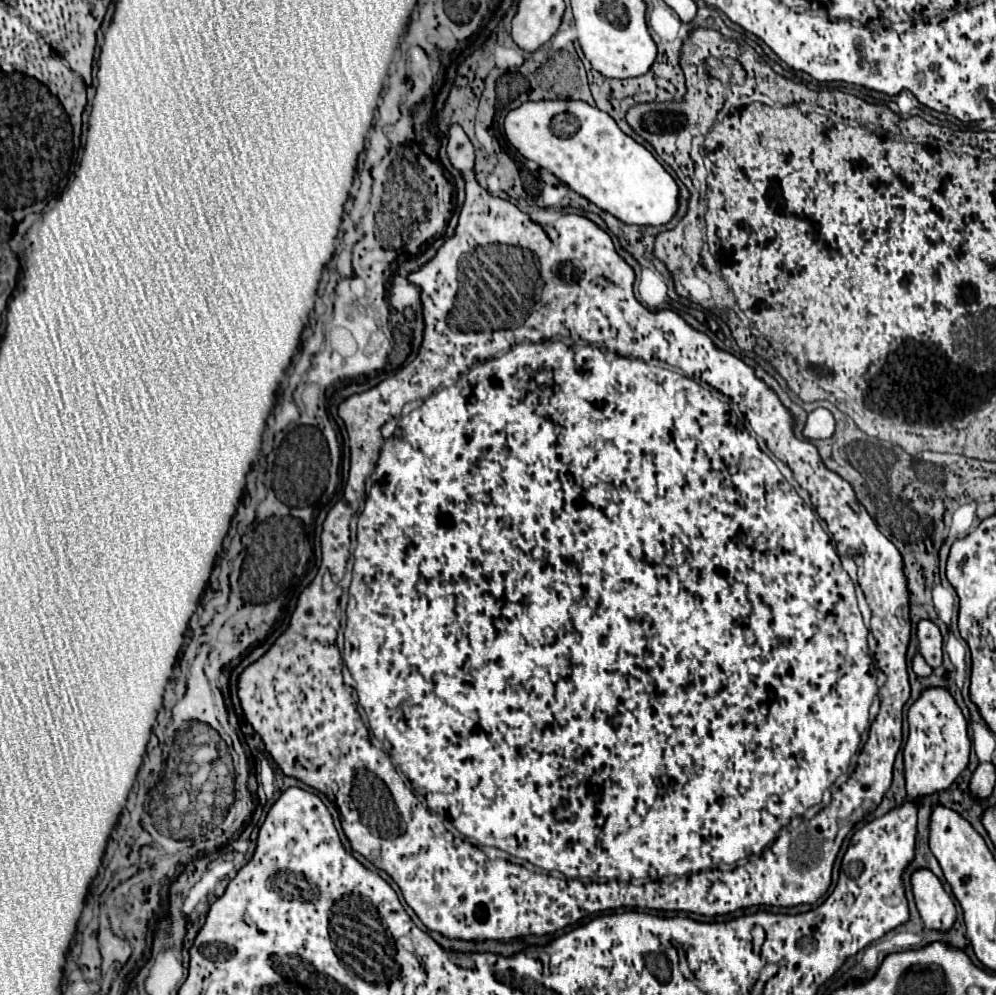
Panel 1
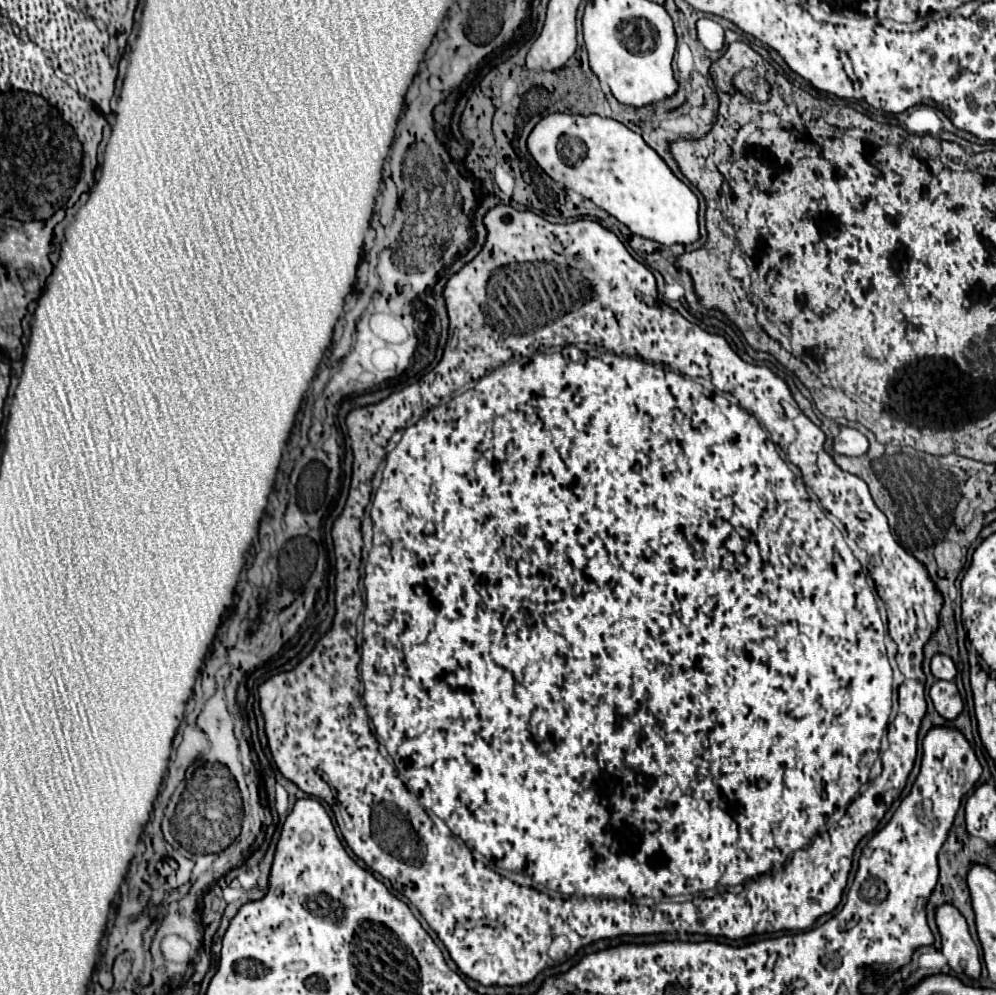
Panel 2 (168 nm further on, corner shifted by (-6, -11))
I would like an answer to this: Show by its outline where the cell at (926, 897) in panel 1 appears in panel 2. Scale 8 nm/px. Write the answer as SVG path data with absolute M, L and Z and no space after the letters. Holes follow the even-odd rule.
M938 907L936 915L936 925L940 931L940 941L942 941L942 953L948 959L948 965L960 973L964 971L968 977L978 979L980 975L980 959L978 959L978 949L968 933L966 919L958 915L956 907Z

